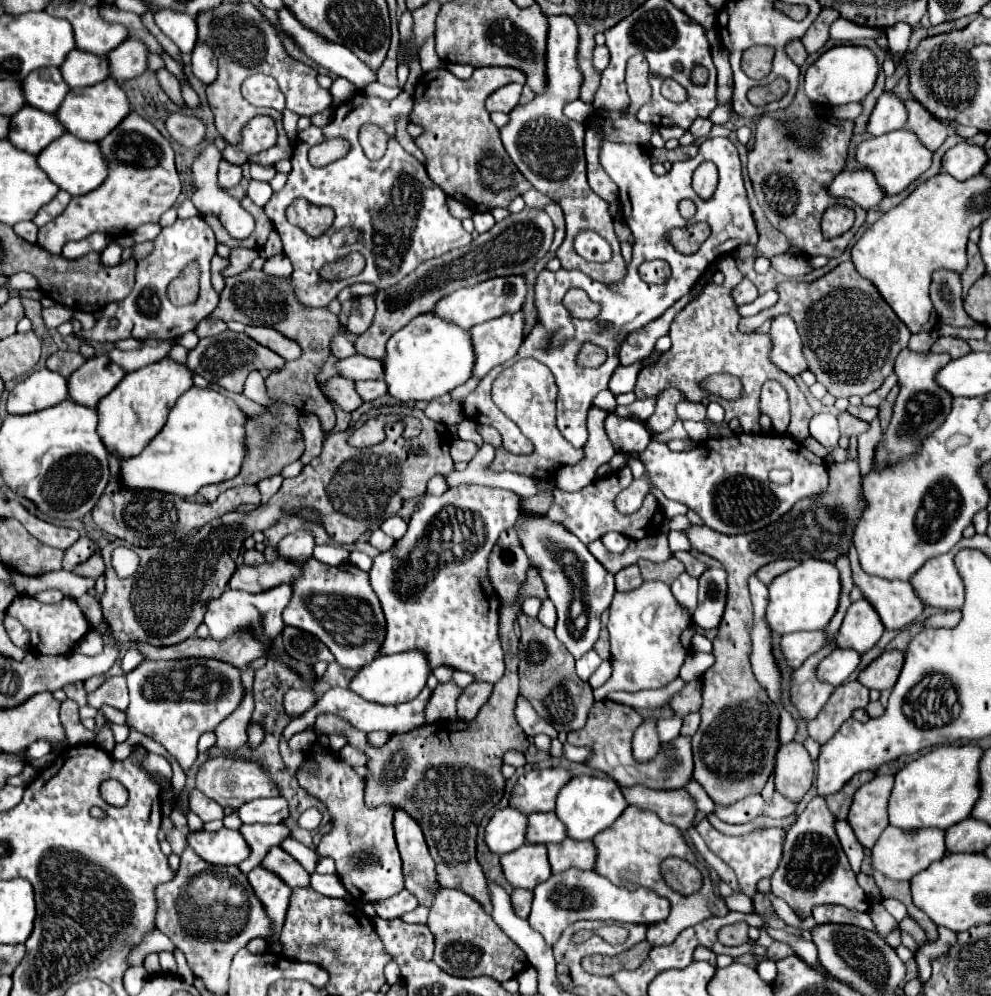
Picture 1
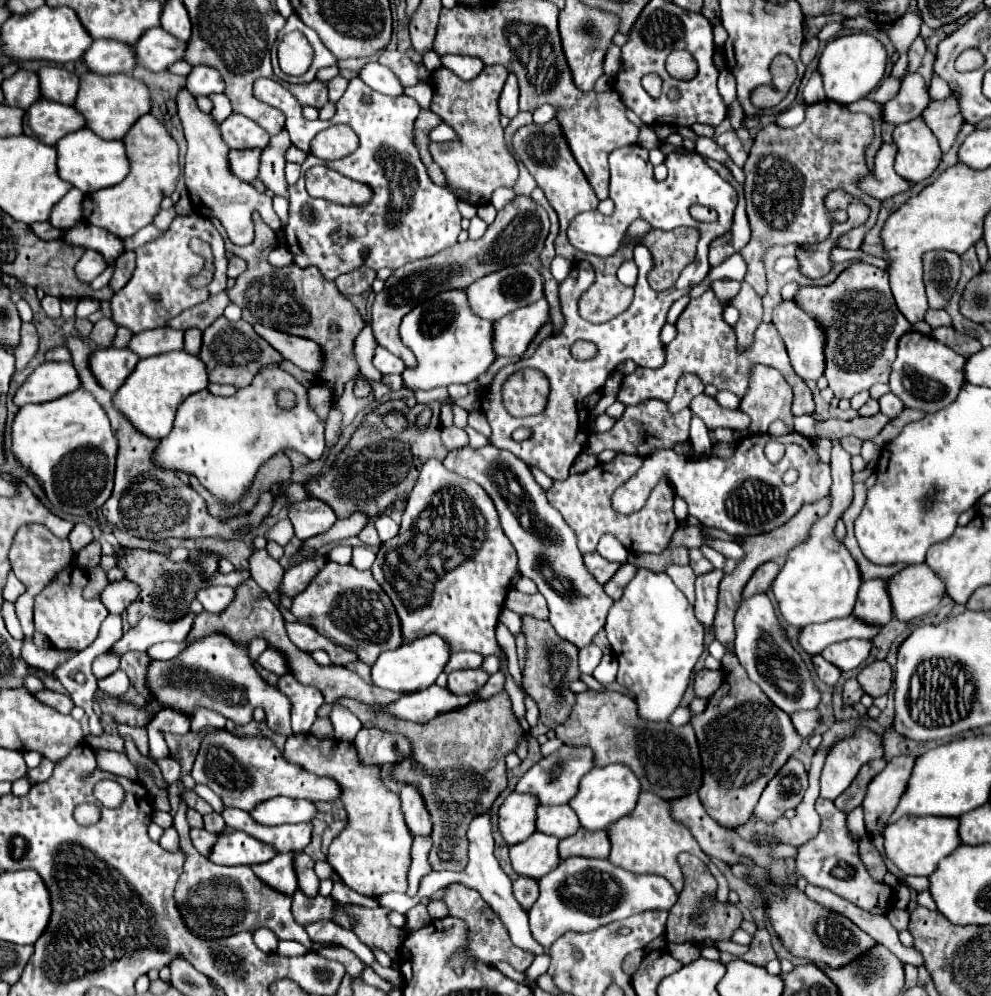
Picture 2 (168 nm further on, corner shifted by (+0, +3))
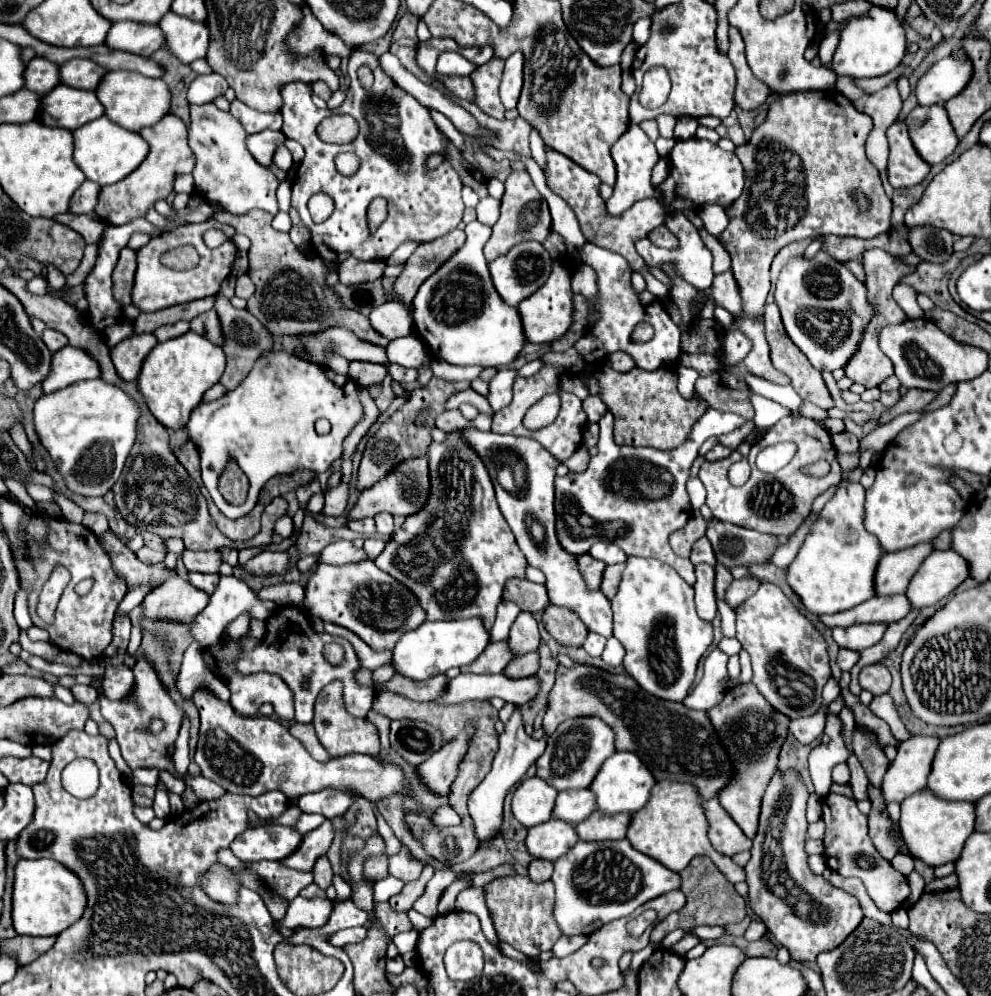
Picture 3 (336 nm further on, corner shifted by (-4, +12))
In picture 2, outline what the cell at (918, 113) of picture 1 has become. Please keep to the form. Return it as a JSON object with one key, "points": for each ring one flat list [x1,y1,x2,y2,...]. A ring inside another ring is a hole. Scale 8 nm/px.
{"points":[[951,92,949,98,931,102,931,106,923,112,923,120,937,136,941,150,947,152,953,146,953,142,965,122,961,108,959,108,959,94]]}

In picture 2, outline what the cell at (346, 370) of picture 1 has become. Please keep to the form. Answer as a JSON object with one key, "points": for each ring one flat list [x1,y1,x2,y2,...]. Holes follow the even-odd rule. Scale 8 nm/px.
{"points":[[377,348,375,350,375,358,373,358,373,364,375,368,385,376,385,374,401,374,405,370,405,364,401,358,393,356,389,350,385,348]]}

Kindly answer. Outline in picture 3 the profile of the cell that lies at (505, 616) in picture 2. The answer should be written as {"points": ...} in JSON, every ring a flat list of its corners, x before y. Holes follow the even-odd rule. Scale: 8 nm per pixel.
{"points":[[519,613,515,623,511,625,511,633,507,639,509,651,515,657,521,657,523,653,535,651,541,643,541,635,539,635,539,627,532,613]]}

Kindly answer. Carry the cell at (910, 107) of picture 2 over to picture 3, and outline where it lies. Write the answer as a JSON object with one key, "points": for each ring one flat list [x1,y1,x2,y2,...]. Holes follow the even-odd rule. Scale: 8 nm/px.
{"points":[[951,57,937,61,929,71,925,71,915,87,915,97,919,105,945,103,955,97,971,79,971,61,955,61]]}

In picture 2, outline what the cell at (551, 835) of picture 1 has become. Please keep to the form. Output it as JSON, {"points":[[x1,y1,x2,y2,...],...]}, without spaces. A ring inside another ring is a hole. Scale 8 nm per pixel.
{"points":[[569,804,563,806,539,806,537,830,557,838,567,838,579,830,579,818]]}

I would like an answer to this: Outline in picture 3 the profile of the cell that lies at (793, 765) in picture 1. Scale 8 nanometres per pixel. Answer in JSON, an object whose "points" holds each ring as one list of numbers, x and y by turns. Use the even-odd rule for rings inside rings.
{"points":[[797,769,775,771,761,801,759,829,753,837,751,859,745,865,751,909,767,925,773,939,789,949,795,961,815,961,821,951,841,945,863,921,855,897,809,871,803,849,807,841,807,799,809,789]]}

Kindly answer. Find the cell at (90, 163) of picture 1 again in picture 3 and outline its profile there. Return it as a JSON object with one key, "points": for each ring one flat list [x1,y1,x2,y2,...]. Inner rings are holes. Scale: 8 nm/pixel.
{"points":[[105,115,79,127,79,129,75,129,73,137,75,137,73,161,77,163,77,167,85,173,85,177,89,181,99,183,101,187,117,183,123,177,127,177,131,171,135,171,139,167,139,163,149,153,149,145,139,133,127,131,127,129,111,123]]}

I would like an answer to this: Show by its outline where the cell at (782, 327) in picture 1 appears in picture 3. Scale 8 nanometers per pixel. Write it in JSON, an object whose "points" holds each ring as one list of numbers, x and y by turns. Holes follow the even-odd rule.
{"points":[[819,251,811,261,797,257,785,265,777,281,775,303,781,309,783,325,789,339,819,371,835,371,849,361,873,313,863,283,857,281,839,261,827,257,827,253,823,251],[815,293,827,293,827,297],[839,313,841,325,833,323,833,317,837,317]]}

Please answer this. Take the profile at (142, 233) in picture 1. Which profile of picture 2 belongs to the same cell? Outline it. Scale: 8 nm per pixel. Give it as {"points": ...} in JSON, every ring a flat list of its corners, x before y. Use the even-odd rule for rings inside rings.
{"points":[[171,206,169,210,161,210,161,212,155,216,153,224,155,224,157,228,161,228,161,230,167,230,167,228,171,226,171,222,173,222,173,218,175,218,175,216,177,216,175,206]]}

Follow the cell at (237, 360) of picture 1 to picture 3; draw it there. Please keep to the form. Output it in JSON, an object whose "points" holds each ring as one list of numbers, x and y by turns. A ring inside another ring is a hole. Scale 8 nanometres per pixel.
{"points":[[217,297,215,311,219,313,219,321,221,321,221,329,223,329,223,345,221,347,227,355,227,367,221,377,221,383,227,387,227,391,231,391,247,377,247,373,251,371,251,367,263,353,273,351,273,335,257,317,253,317,245,309,235,309,229,303,229,299,225,299,225,297]]}

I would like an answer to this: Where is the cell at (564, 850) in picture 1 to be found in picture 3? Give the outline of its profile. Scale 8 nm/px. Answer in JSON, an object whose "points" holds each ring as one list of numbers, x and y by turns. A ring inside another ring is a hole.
{"points":[[593,811,585,821,575,825,575,831,579,839,583,841,615,841,625,839,625,831,629,825,629,815,603,815,599,811]]}

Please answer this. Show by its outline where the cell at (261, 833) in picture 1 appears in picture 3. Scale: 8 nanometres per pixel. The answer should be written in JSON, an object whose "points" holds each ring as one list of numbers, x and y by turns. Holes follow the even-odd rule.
{"points":[[301,813,301,817,297,819,297,823,295,823,291,829,295,829,297,833,309,833,309,831,317,829,323,821,325,821,325,817,319,817,319,815,309,815,309,813]]}

